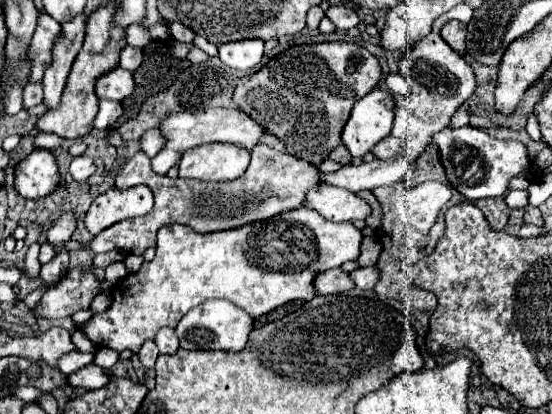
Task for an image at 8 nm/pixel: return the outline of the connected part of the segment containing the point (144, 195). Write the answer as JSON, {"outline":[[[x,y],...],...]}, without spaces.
{"outline":[[[132,186],[128,190],[110,188],[94,200],[90,210],[86,212],[84,224],[90,234],[98,234],[110,228],[110,224],[146,214],[148,210],[152,210],[152,206],[154,196],[146,186]]]}

